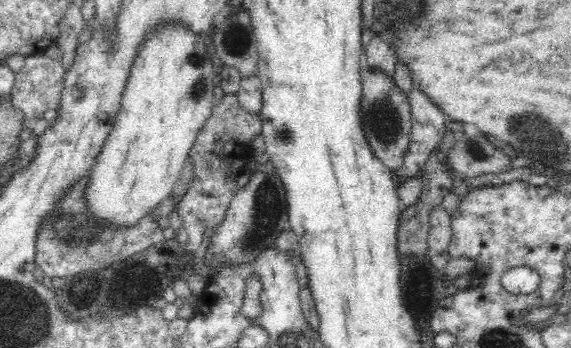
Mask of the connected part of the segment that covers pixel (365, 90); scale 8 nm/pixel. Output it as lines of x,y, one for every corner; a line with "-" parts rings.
362,67
362,97
360,99
360,120
364,137
373,155
390,170
398,170
411,143
412,116
408,95
402,93
393,78
379,69

